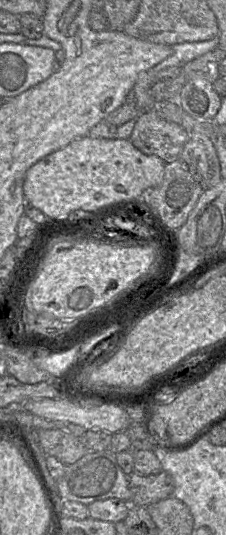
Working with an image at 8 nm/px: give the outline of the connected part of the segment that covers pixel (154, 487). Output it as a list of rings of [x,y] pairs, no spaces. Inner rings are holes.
[[[165,471],[152,475],[139,475],[132,472],[128,475],[128,479],[131,504],[138,506],[148,507],[172,496],[174,490],[174,480]]]

